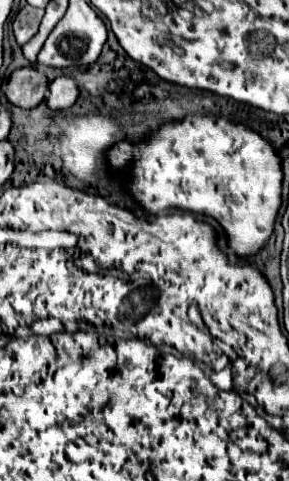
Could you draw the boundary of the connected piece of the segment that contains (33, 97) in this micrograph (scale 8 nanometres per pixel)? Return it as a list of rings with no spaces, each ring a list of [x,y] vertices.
[[[27,65],[11,73],[5,95],[13,105],[19,105],[23,109],[33,109],[45,99],[47,89],[49,89],[49,81],[45,73],[41,73],[33,65]]]

